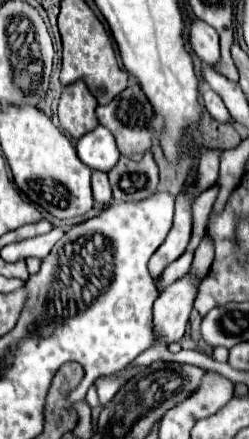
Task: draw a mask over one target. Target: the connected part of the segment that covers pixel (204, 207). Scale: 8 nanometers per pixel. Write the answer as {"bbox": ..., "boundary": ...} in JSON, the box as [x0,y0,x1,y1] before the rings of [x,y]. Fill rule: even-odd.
{"bbox":[188,185,218,249],"boundary":[[[218,185],[206,189],[192,205],[192,211],[194,211],[194,229],[192,229],[192,239],[188,243],[188,249],[196,249],[200,239],[204,237],[204,229],[208,225],[208,215],[212,211],[212,205],[216,201],[216,195],[218,195]]]}

